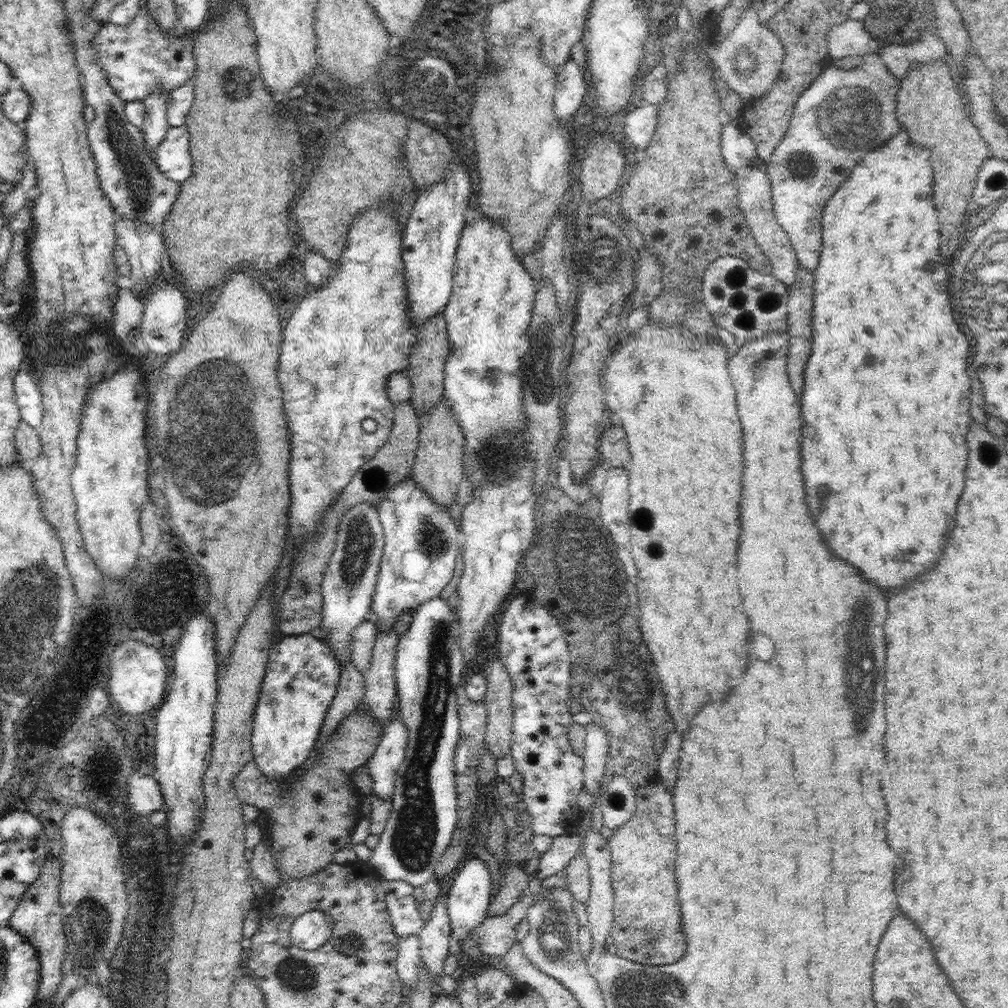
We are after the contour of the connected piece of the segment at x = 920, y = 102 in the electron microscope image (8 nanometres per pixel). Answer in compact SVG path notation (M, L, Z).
M944 59L930 63L914 63L905 78L899 80L897 121L901 130L910 134L913 144L930 152L934 174L934 202L940 220L942 256L960 249L960 224L967 213L972 192L978 180L978 170L990 158L988 144L980 137L978 128L962 104L961 94L954 84L950 68Z

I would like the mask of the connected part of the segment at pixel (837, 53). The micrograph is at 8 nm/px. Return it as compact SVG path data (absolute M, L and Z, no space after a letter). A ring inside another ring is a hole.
M848 18L848 20L834 25L828 33L830 62L835 62L850 55L866 56L866 53L879 49L879 44L870 36L863 20Z

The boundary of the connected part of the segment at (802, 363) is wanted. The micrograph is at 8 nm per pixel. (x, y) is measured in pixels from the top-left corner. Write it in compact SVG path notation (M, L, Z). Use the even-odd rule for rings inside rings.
M788 334L787 373L793 391L801 399L804 388L804 370L811 353L811 339Z

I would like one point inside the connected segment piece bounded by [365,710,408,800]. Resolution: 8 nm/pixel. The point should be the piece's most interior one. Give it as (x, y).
(383, 765)

